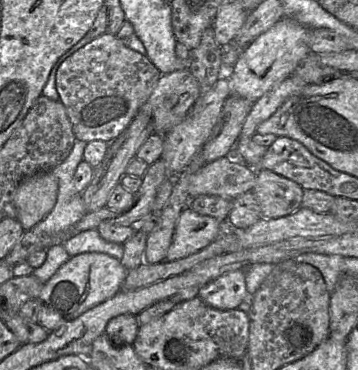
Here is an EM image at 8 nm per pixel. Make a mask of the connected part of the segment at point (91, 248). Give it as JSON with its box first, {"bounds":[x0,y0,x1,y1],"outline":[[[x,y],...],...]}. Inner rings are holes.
{"bounds":[63,229,124,261],"outline":[[[97,229],[81,232],[68,239],[63,246],[70,257],[86,252],[97,252],[108,254],[120,261],[124,254],[122,244],[104,240]]]}

